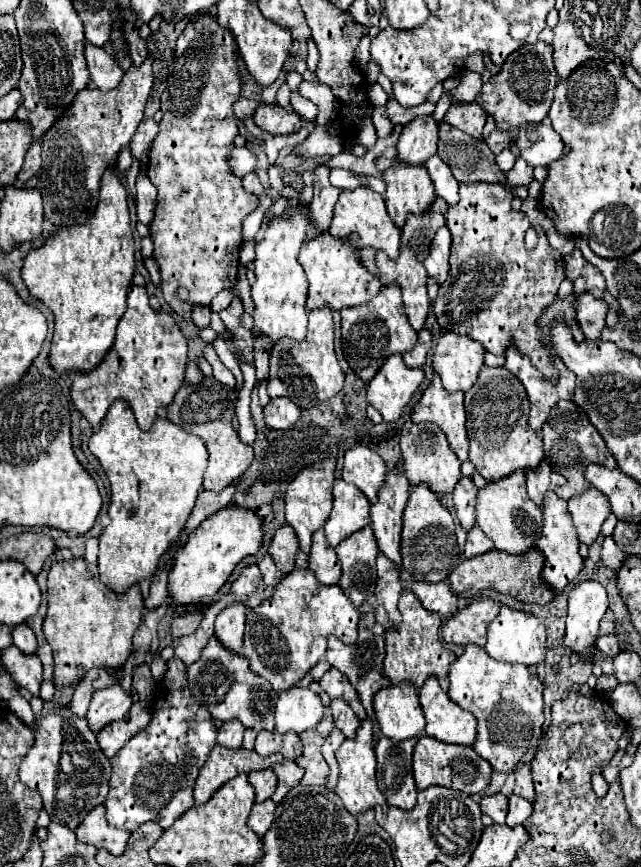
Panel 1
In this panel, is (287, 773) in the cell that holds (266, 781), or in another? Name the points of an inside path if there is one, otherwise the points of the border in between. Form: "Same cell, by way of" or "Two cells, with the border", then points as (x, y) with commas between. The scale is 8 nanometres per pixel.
Two cells, with the border (271, 799), (271, 796), (273, 796), (273, 794), (275, 793), (278, 784), (277, 775), (275, 774), (275, 772), (273, 772), (272, 768)

